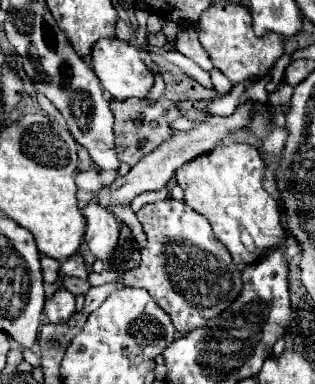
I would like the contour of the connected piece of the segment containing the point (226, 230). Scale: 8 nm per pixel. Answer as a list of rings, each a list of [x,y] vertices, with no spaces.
[[[250,144],[220,146],[176,170],[176,182],[186,194],[184,202],[206,216],[216,238],[228,248],[236,264],[254,264],[286,240],[278,204],[262,186],[264,174],[266,166],[260,152]]]

